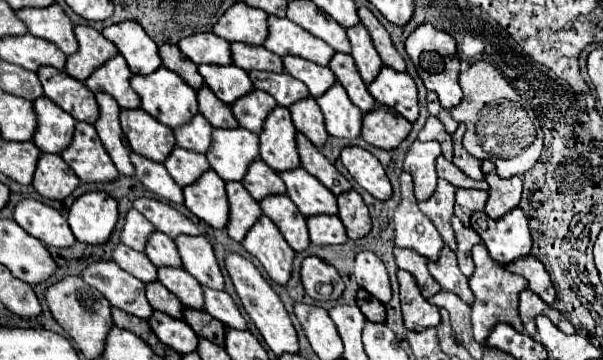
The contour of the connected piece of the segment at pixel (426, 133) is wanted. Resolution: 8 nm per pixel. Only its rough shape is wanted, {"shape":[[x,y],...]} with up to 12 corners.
{"shape":[[428,116],[418,140],[438,140],[442,156],[452,160],[452,136],[436,116]]}

